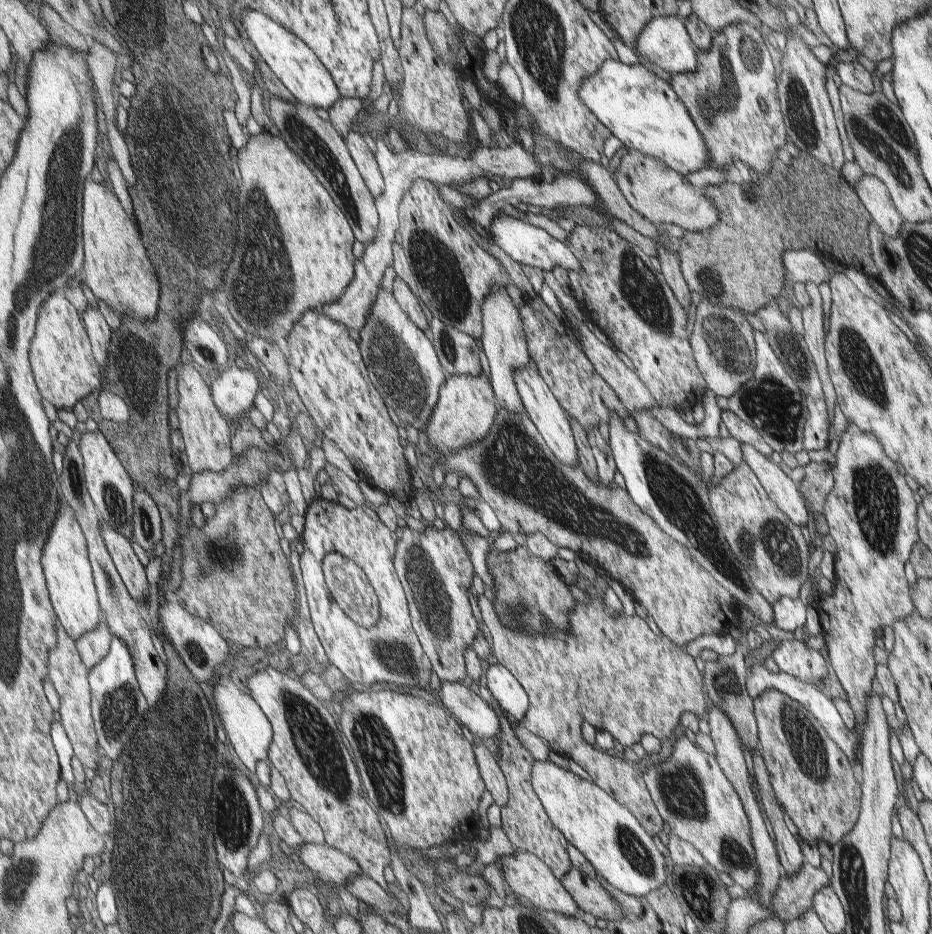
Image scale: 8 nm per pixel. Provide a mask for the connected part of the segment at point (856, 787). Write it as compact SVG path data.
M775 689L761 692L759 698L752 700L753 716L757 726L758 750L769 774L769 782L777 802L783 812L789 816L797 828L797 834L807 844L813 845L818 840L833 846L845 834L849 834L859 818L861 808L862 786L855 780L851 762L842 749L826 733L818 719L794 699Z

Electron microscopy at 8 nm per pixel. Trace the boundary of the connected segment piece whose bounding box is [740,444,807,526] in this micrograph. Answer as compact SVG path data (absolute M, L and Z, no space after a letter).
M740 444L742 461L751 468L767 496L795 525L803 526L807 511L795 484L771 459L759 454L748 444Z

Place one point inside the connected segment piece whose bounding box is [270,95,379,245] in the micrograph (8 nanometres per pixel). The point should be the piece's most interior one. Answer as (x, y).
(315, 140)

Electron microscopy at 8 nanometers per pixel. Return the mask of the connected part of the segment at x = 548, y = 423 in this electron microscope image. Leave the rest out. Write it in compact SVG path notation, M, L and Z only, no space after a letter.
M523 367L523 370L515 370L513 374L519 398L522 399L521 404L523 405L524 413L531 419L541 438L550 447L551 454L554 454L559 462L567 466L578 464L577 447L573 440L571 427L569 426L569 422L567 422L566 413L559 406L558 400L553 396L551 390L549 390L547 383L539 376L537 371L528 367Z

